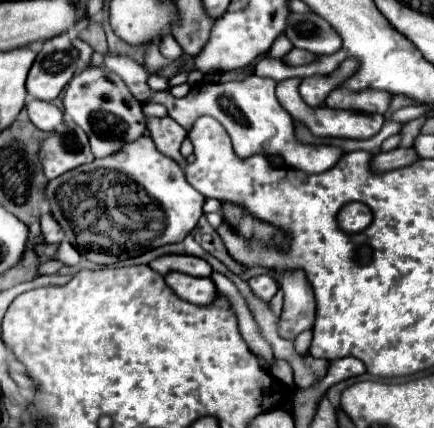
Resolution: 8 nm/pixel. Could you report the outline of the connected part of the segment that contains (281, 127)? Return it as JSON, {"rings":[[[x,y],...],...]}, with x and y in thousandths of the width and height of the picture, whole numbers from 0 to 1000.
{"rings":[[[242,126],[242,154],[274,173],[288,196],[297,201],[302,220],[325,238],[371,238],[385,248],[389,271],[412,285],[426,304],[445,294],[445,285],[459,271],[486,271],[514,290],[514,299],[528,308],[537,350],[555,369],[574,369],[583,360],[647,360],[657,369],[657,383],[675,397],[694,397],[707,407],[735,407],[758,397],[776,383],[786,369],[786,350],[767,341],[712,341],[694,336],[675,313],[675,276],[661,266],[661,257],[638,238],[634,206],[638,194],[622,182],[588,178],[578,173],[565,187],[551,192],[468,192],[440,206],[440,215],[426,229],[403,229],[394,215],[353,215],[339,201],[343,168],[320,154],[297,131],[274,126]]]}

